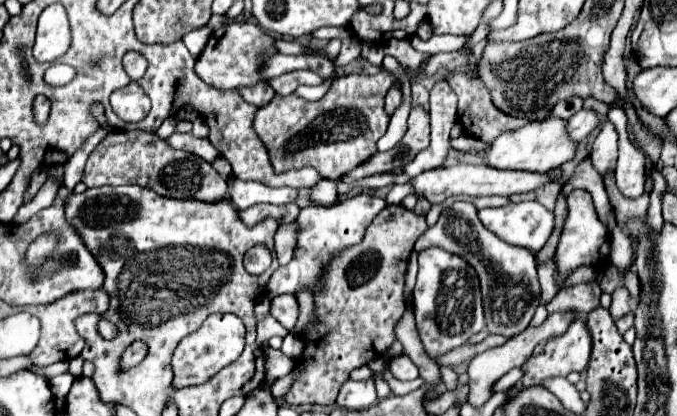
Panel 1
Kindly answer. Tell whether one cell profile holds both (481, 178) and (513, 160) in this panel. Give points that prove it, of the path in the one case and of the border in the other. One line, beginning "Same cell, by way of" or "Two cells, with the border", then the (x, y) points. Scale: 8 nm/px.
Two cells, with the border (484, 152), (483, 159), (485, 159), (485, 163), (483, 165), (486, 168), (509, 170), (510, 172), (544, 174), (560, 168)

